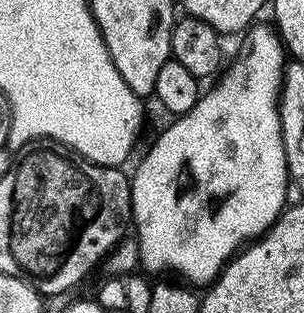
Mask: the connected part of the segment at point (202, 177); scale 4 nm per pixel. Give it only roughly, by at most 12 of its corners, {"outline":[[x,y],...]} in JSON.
{"outline":[[269,22],[130,179],[141,270],[209,285],[287,206]]}

